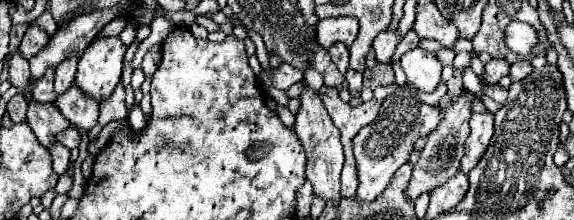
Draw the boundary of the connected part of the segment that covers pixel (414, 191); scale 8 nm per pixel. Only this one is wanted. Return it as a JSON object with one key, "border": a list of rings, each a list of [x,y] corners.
{"border":[[[461,93],[451,107],[445,109],[443,123],[431,131],[427,137],[427,145],[421,149],[421,157],[413,167],[413,175],[407,187],[407,199],[415,201],[421,193],[429,193],[435,187],[443,185],[447,179],[451,179],[459,171],[459,155],[463,155],[463,143],[470,133],[469,117],[471,117],[471,97]]]}

